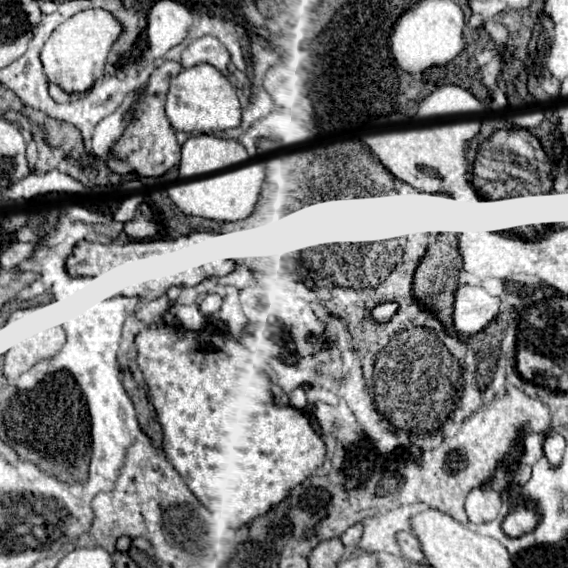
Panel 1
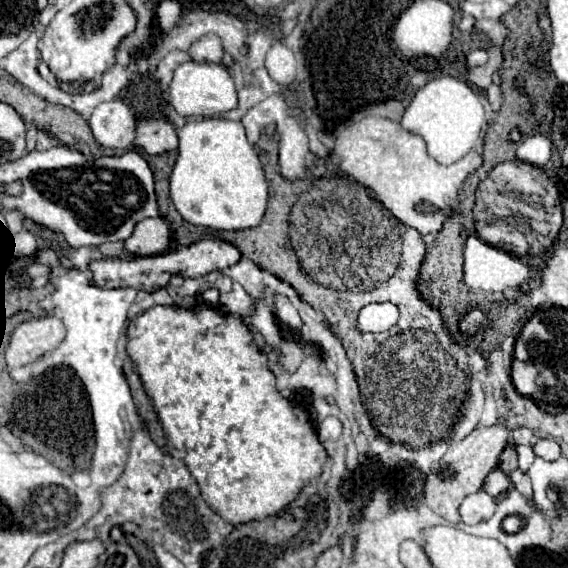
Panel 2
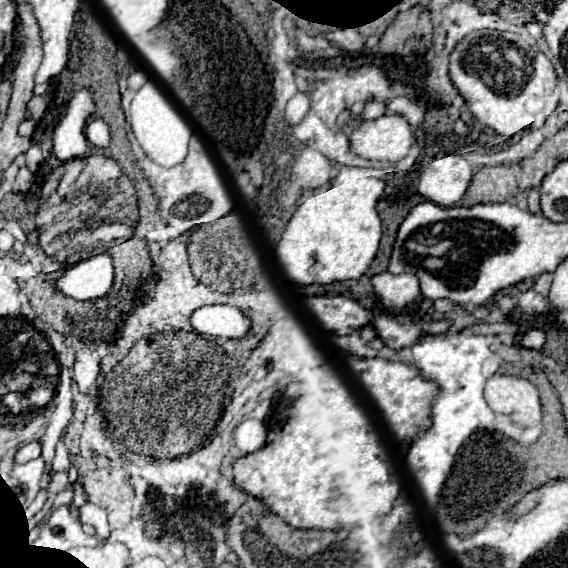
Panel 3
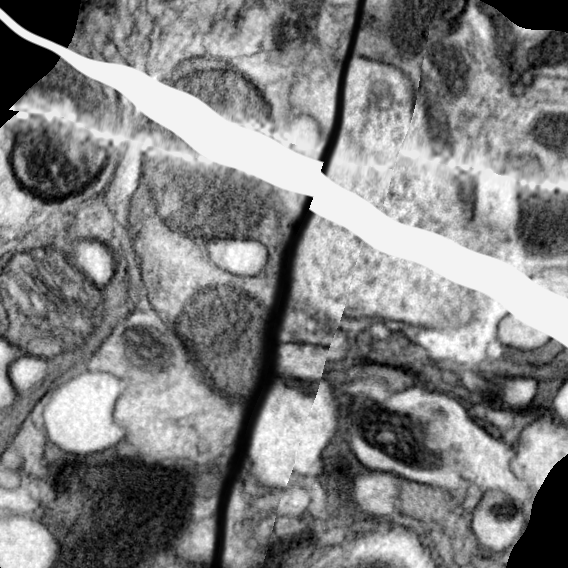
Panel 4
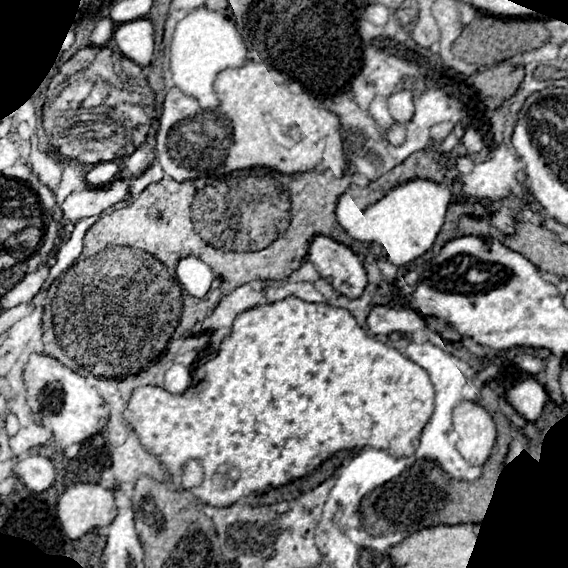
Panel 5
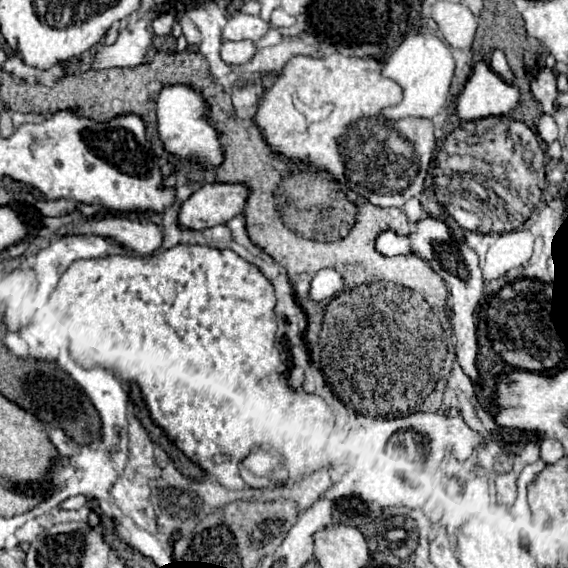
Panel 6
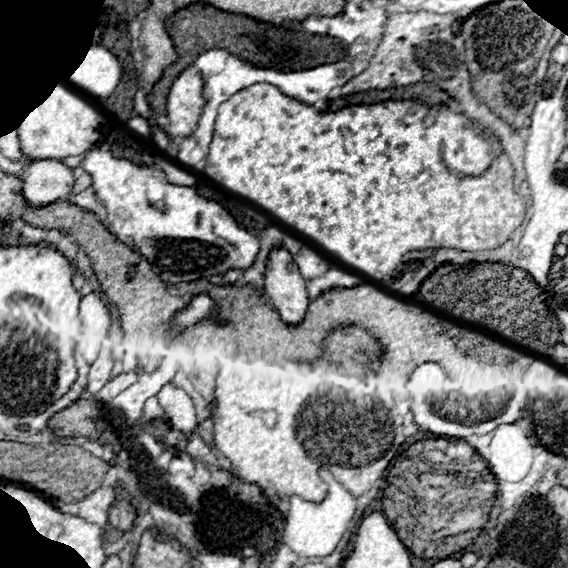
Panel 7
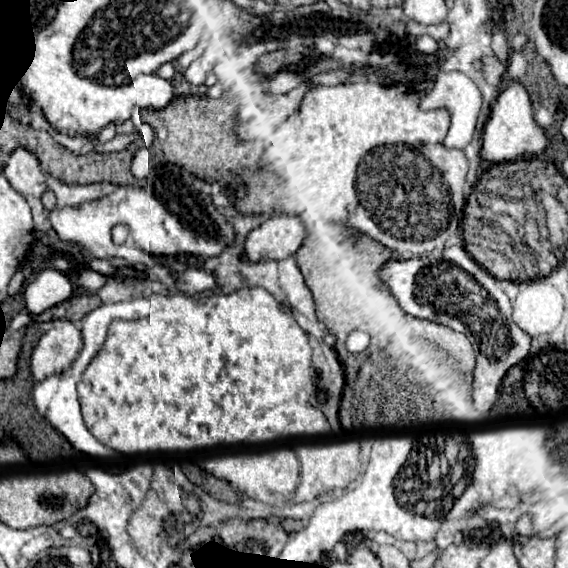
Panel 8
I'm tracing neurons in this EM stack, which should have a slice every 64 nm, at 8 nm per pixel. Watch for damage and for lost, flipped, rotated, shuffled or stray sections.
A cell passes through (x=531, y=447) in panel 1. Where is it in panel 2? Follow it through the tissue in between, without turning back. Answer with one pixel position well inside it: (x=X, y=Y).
(x=526, y=455)

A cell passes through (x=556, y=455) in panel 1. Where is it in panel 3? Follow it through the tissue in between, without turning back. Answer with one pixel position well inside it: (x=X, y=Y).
(x=28, y=453)

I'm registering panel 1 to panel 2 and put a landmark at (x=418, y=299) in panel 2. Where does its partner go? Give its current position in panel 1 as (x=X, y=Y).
(x=421, y=292)

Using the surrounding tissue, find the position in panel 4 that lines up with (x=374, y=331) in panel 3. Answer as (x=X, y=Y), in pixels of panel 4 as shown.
(x=371, y=342)

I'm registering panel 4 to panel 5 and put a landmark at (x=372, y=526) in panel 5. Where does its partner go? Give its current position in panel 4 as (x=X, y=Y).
(x=521, y=157)

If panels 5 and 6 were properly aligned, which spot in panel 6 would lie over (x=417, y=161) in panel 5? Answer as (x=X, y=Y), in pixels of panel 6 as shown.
(x=205, y=67)

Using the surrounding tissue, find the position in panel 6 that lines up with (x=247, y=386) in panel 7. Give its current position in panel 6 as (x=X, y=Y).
(x=277, y=112)

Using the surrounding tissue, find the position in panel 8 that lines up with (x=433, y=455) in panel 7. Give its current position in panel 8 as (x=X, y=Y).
(x=486, y=245)

